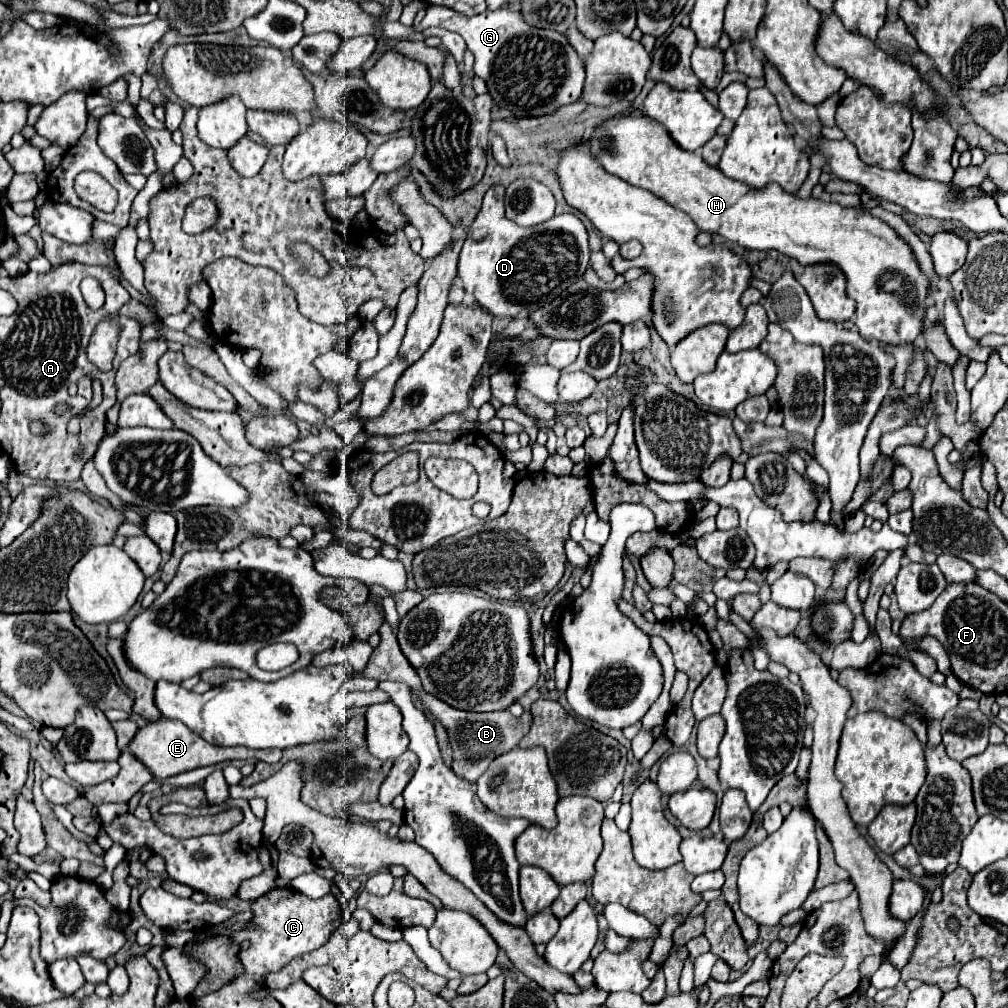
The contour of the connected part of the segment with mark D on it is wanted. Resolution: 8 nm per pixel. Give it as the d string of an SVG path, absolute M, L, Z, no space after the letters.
M503 186L487 190L477 220L469 228L459 254L459 278L463 280L465 292L471 292L485 310L493 316L513 320L549 304L579 280L579 264L583 276L589 262L589 244L583 222L573 214L553 216L535 228L521 228L509 222L503 210L503 194Z

